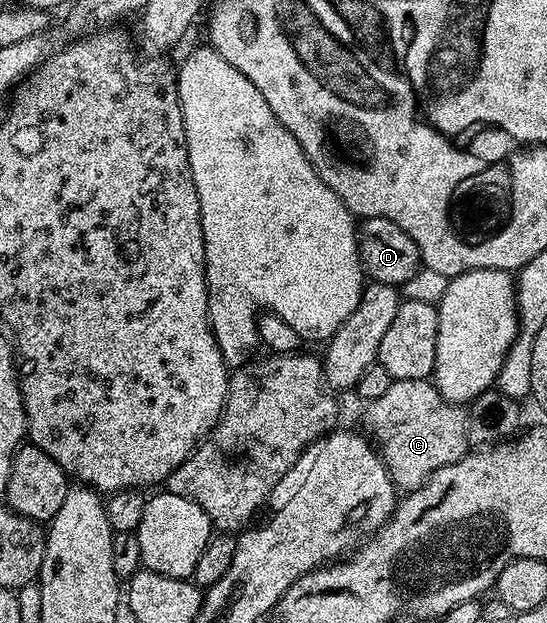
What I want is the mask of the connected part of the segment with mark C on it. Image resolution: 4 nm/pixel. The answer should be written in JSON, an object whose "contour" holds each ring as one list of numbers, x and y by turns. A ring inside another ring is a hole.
{"contour":[[393,379,382,397,369,402,364,408,367,434,374,440,393,483,401,492,418,489,438,469,454,465,470,450,468,416,463,406,446,401,435,382,428,379]]}

